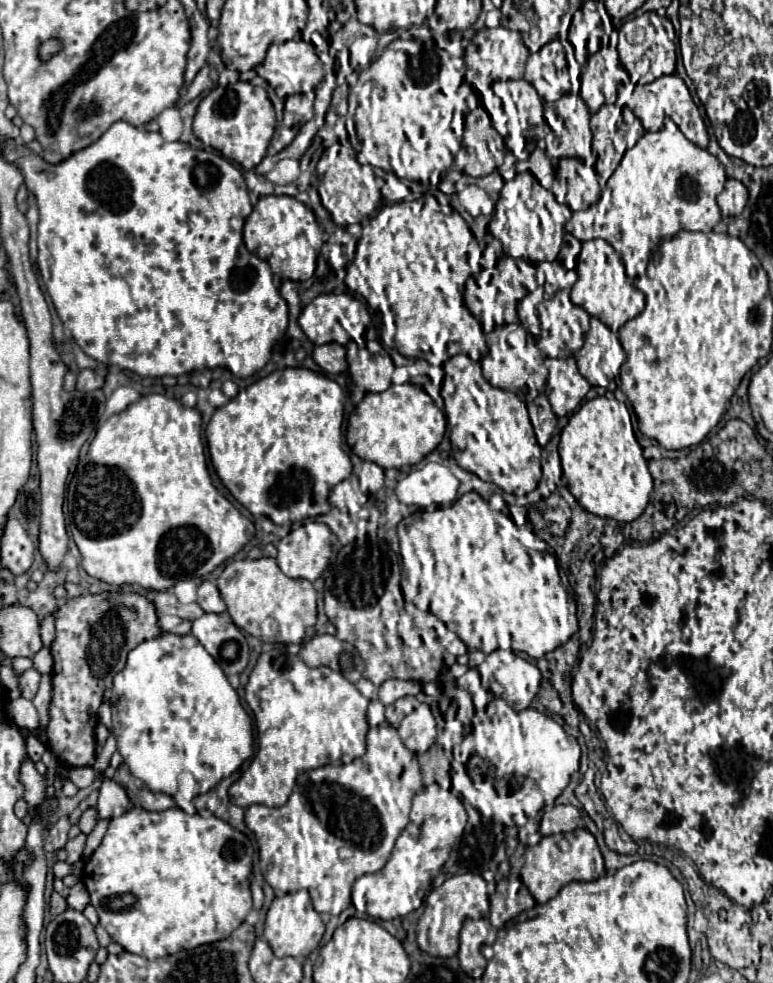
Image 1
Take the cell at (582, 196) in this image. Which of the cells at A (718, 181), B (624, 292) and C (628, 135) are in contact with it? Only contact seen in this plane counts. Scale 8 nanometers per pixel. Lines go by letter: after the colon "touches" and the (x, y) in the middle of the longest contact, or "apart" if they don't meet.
A: touches (589, 206)
B: apart
C: touches (596, 175)

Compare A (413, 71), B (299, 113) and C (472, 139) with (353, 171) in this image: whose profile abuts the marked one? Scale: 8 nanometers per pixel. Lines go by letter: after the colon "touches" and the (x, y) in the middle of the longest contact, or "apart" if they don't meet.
A: touches (359, 161)
B: apart
C: apart

